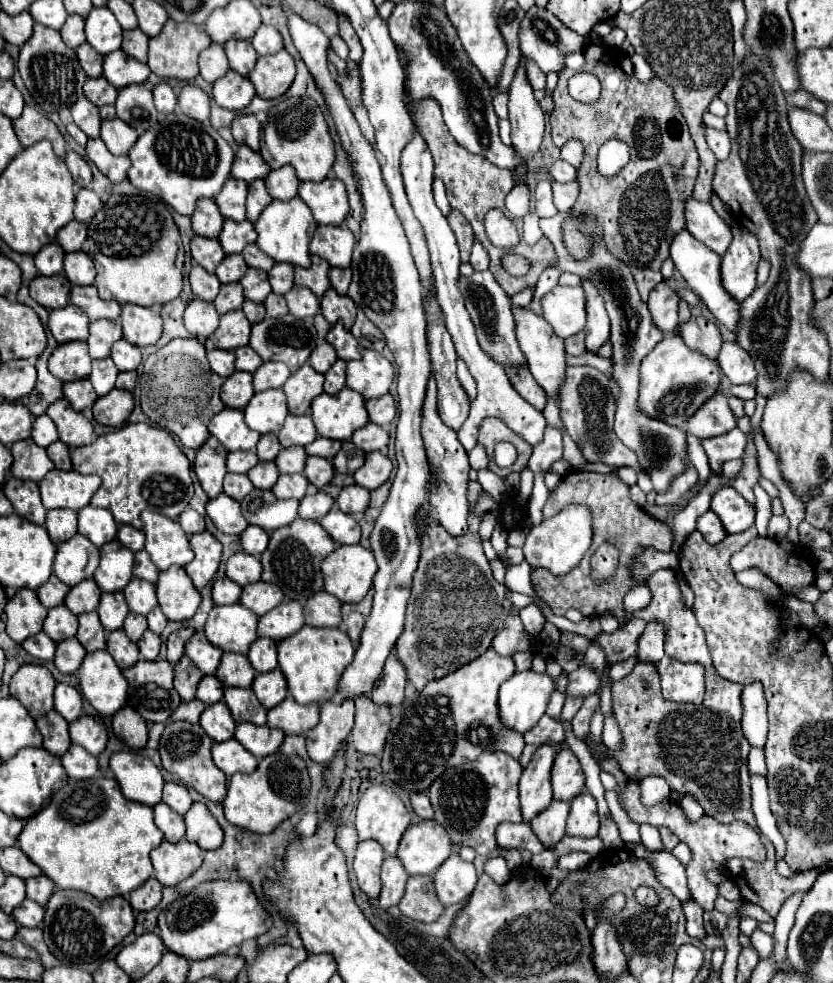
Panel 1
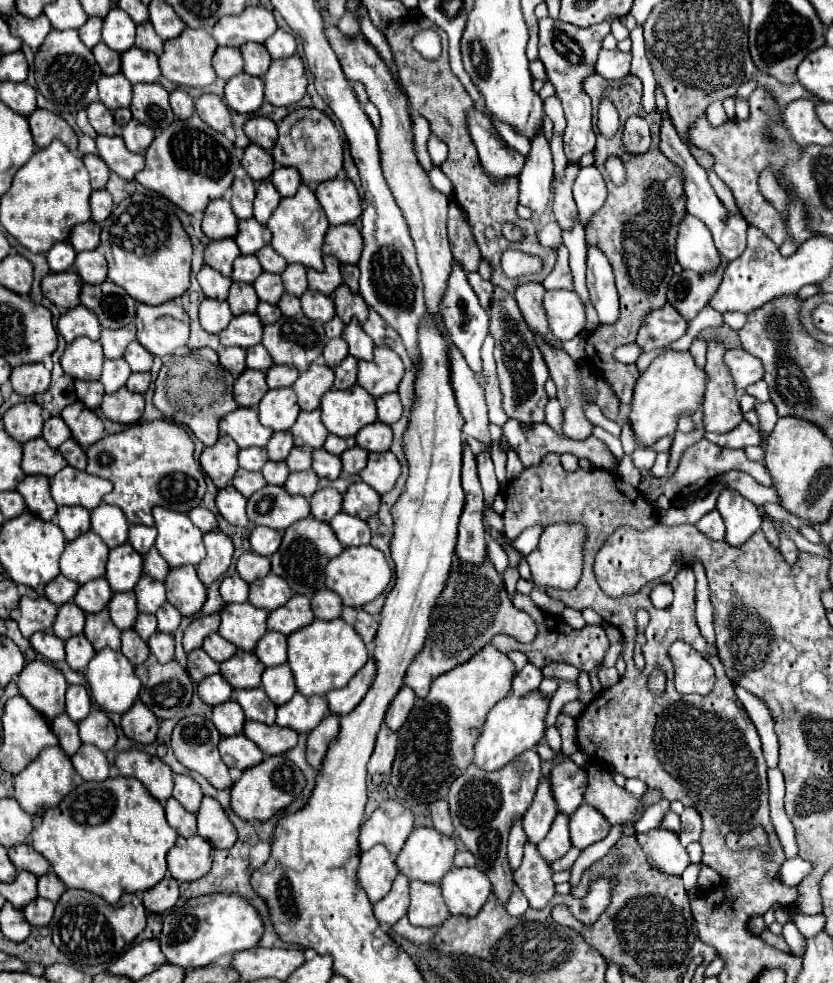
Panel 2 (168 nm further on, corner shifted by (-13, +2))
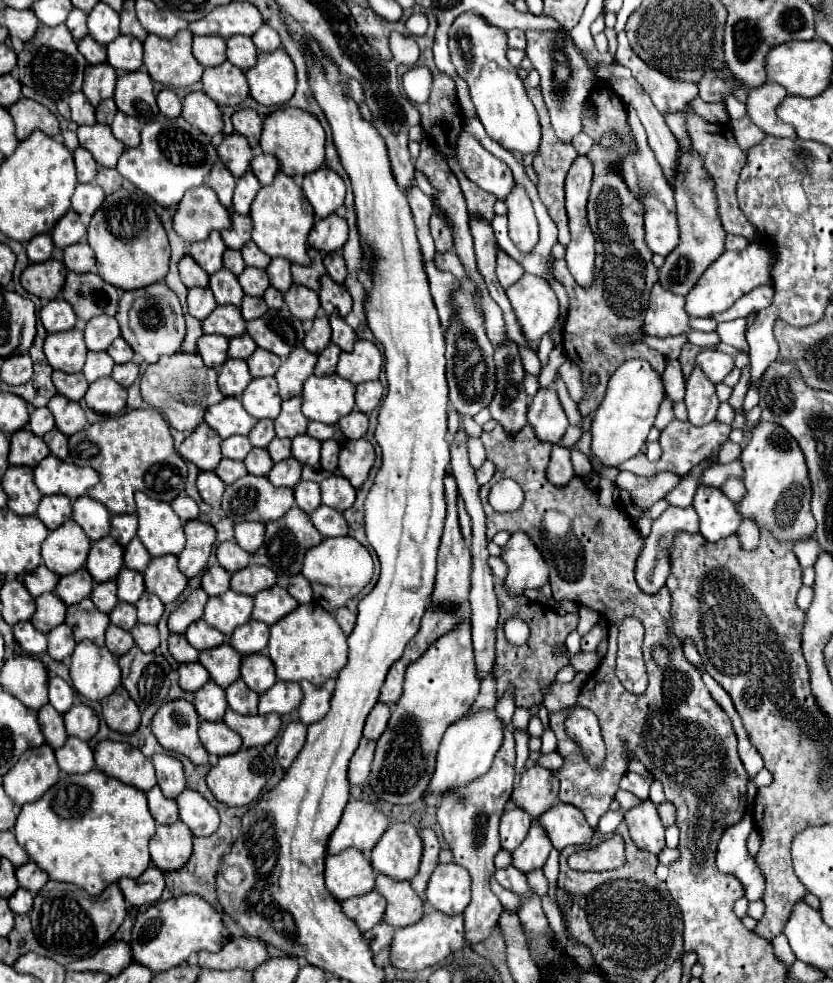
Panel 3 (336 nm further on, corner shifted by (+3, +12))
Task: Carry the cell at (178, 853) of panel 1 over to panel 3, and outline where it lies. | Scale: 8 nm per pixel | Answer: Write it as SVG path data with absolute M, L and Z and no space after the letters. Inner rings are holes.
M184 823L158 825L156 835L150 841L150 859L162 871L176 871L192 855L192 831Z

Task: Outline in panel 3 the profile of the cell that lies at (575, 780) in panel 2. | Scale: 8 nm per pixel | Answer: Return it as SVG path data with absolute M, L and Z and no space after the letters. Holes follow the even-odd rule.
M532 765L522 775L518 787L512 791L512 803L522 807L532 819L540 817L558 801L558 781L552 771Z

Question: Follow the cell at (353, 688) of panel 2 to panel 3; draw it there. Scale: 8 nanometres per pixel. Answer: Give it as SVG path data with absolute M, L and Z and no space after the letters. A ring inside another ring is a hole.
M328 679L328 683L320 685L312 685L312 683L300 683L302 685L302 703L298 707L298 719L306 725L316 723L318 719L322 719L328 709L330 709L330 697L334 691L334 679Z

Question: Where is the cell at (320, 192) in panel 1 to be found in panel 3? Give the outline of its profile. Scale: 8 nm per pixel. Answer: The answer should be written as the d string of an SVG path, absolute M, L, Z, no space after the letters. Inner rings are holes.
M322 167L318 171L304 175L302 191L310 205L314 207L316 217L324 219L326 215L332 215L338 207L344 205L346 185L336 171Z

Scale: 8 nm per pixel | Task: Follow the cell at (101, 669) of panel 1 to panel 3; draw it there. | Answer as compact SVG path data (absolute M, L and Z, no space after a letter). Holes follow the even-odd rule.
M84 639L70 657L70 679L78 695L102 701L120 685L120 667L106 647L96 647Z

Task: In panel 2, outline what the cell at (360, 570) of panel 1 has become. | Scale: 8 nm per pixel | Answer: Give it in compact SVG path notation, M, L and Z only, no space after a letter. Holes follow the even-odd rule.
M364 545L364 547L346 547L342 551L342 555L334 557L328 565L326 565L326 587L336 591L344 605L350 607L362 607L370 601L374 601L390 583L392 579L392 569L384 557L382 551L374 549L372 545Z

